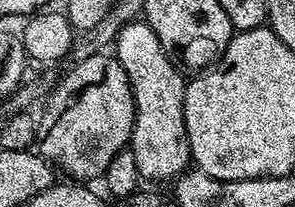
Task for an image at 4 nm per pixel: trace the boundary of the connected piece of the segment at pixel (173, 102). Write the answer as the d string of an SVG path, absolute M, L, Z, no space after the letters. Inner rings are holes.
M143 19L121 27L116 37L114 56L122 63L130 79L136 104L136 122L130 142L134 163L138 163L138 171L145 182L171 182L185 172L192 161L184 118L186 77L179 73L181 70L177 62L164 50L158 35L154 35L148 22Z

